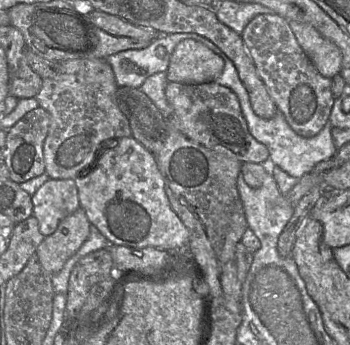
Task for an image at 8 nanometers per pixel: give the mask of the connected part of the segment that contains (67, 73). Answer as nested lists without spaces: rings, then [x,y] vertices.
[[[106,59],[65,60],[60,62],[58,75],[43,79],[41,89],[35,98],[50,118],[48,134],[43,143],[43,155],[45,172],[51,179],[75,180],[82,169],[93,169],[92,163],[98,156],[102,142],[132,136],[129,121],[117,104],[117,88],[114,72]]]

